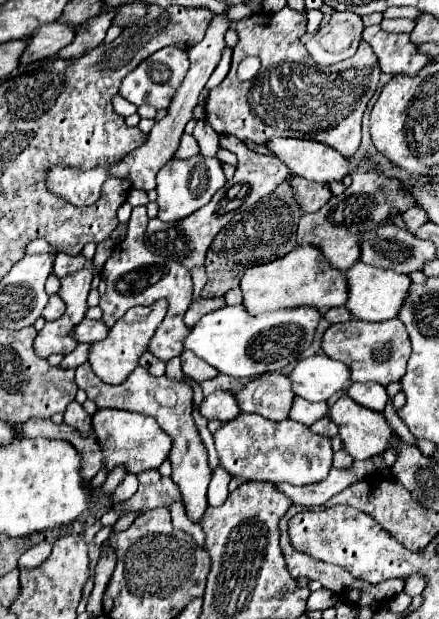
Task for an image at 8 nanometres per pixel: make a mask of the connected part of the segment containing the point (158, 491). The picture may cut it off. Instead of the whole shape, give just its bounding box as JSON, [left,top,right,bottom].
[113,470,183,516]

